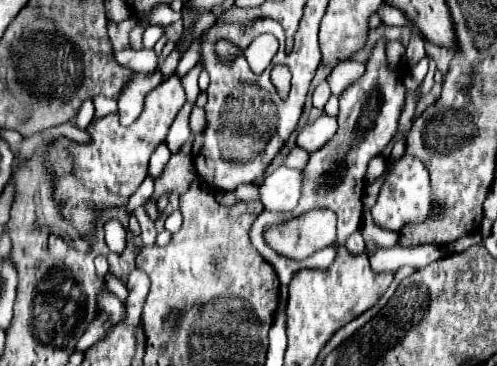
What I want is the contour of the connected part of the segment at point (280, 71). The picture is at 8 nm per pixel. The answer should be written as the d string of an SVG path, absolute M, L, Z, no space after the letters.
M277 64L273 68L275 73L270 73L271 81L280 98L285 99L291 87L291 73L286 65Z

